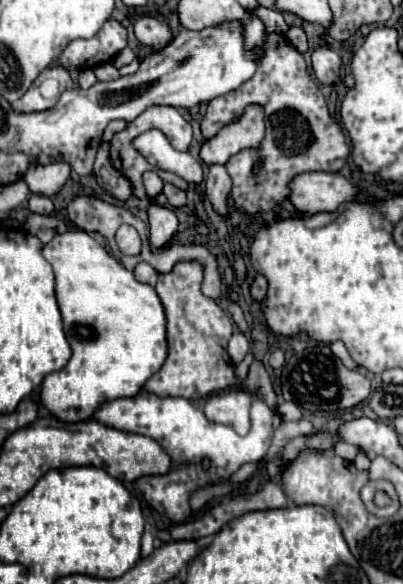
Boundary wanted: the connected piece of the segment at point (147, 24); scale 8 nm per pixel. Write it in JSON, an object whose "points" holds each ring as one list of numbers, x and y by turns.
{"points":[[143,16,135,22,135,36,141,44,153,46,155,50,163,50,173,40,171,28,165,22,151,16]]}

